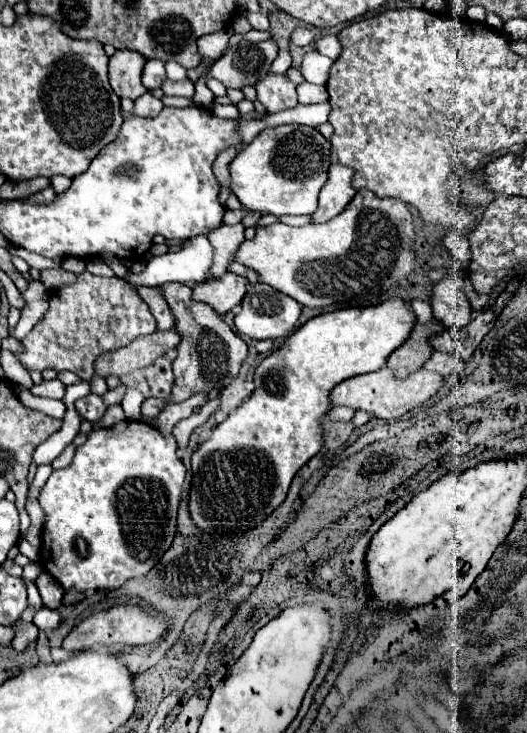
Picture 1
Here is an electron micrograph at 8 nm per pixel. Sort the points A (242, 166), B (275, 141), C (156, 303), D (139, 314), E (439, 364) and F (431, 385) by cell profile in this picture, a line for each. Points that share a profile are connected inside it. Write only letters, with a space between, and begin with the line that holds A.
A B
C
D
E
F

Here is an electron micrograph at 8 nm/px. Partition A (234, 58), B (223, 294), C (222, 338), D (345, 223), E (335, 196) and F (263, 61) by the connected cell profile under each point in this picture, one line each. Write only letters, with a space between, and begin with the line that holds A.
A F
B
C
D
E

